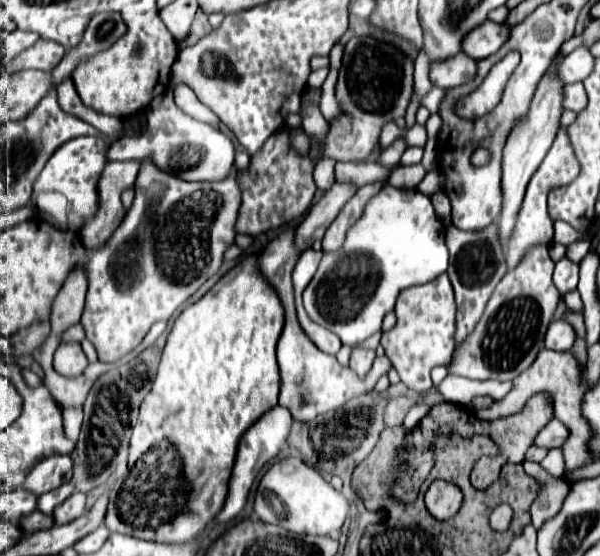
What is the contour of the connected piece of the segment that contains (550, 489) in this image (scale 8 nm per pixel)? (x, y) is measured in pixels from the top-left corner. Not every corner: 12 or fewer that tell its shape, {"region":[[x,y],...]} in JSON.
{"region":[[536,462],[524,470],[544,486],[530,510],[532,526],[540,530],[554,518],[570,492],[570,484],[550,476]]}

